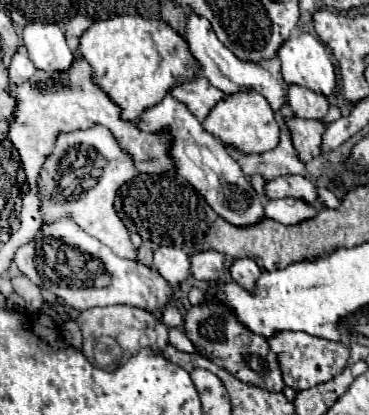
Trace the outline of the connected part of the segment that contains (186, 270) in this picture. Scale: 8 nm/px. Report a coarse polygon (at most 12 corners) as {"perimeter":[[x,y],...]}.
{"perimeter":[[176,247],[154,251],[154,269],[172,285],[190,277],[190,257]]}

